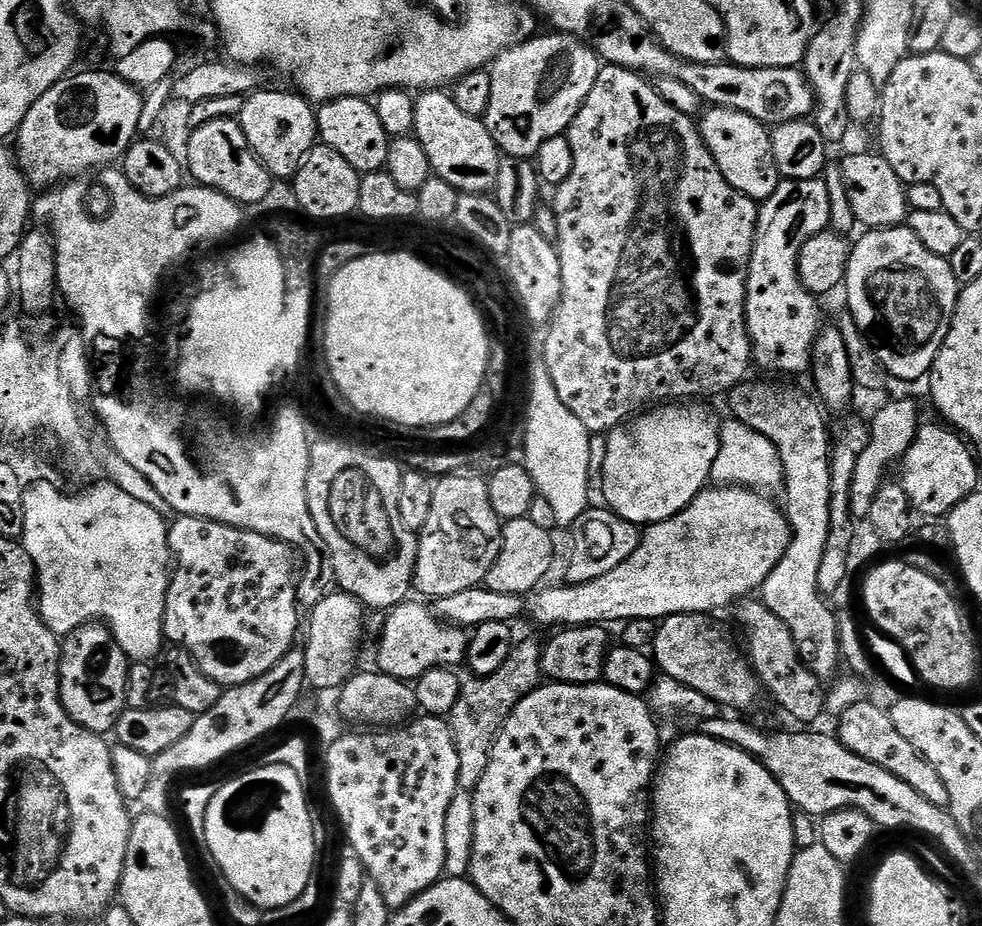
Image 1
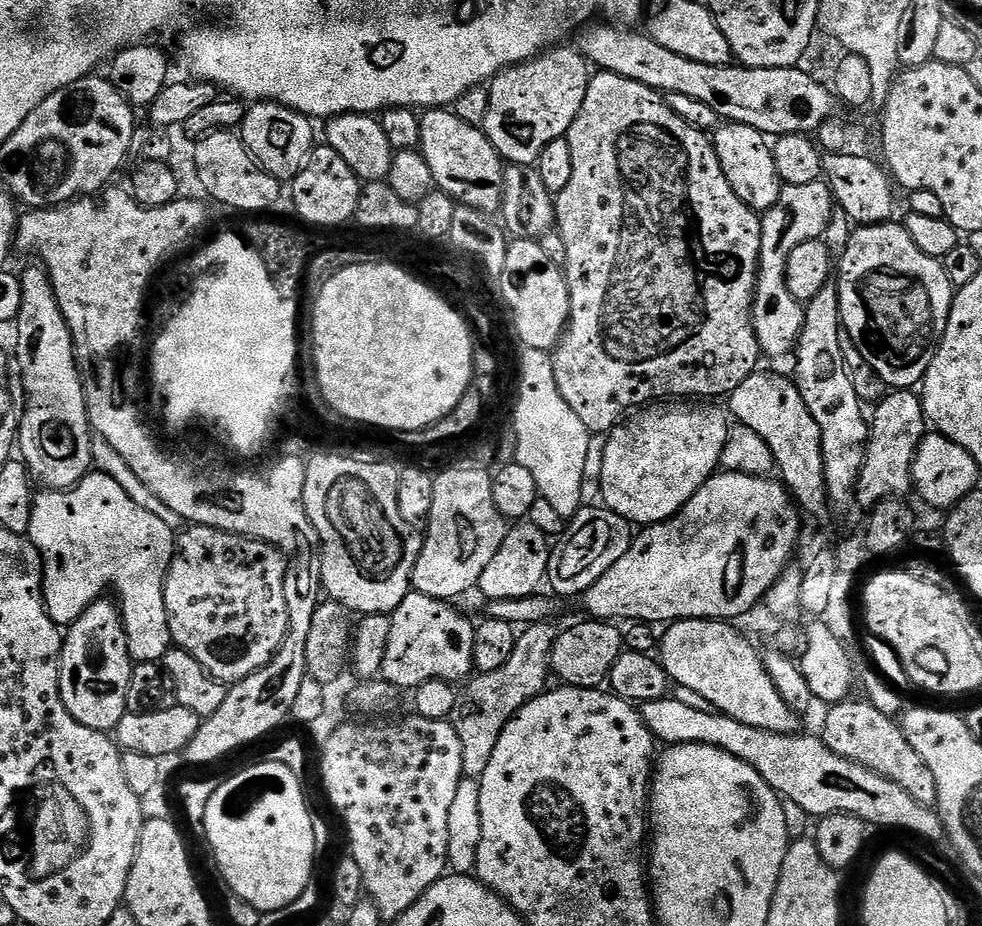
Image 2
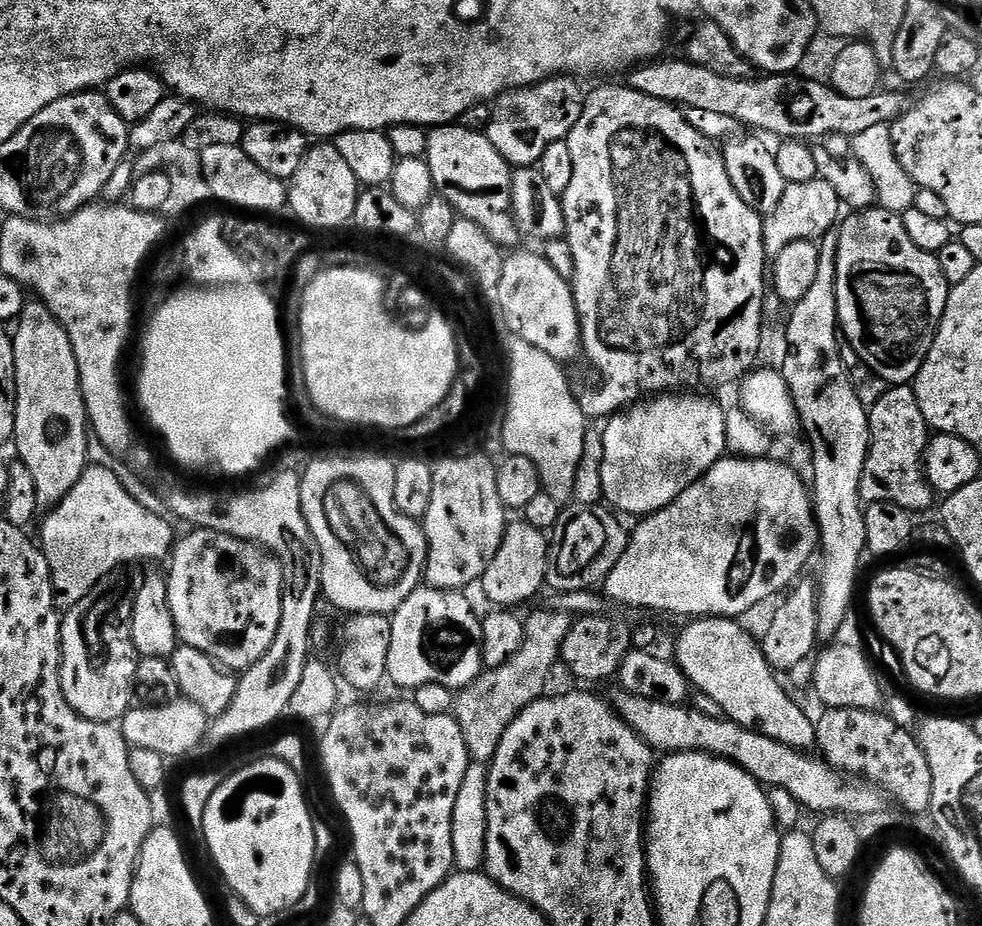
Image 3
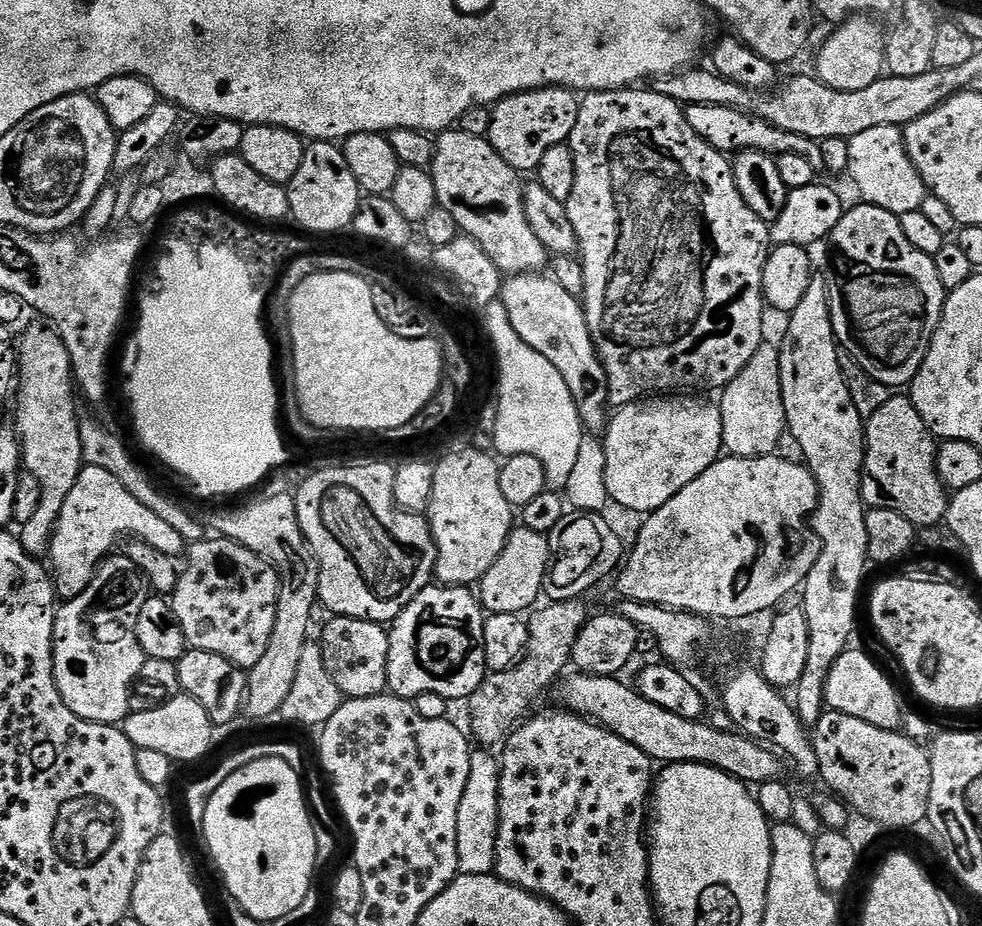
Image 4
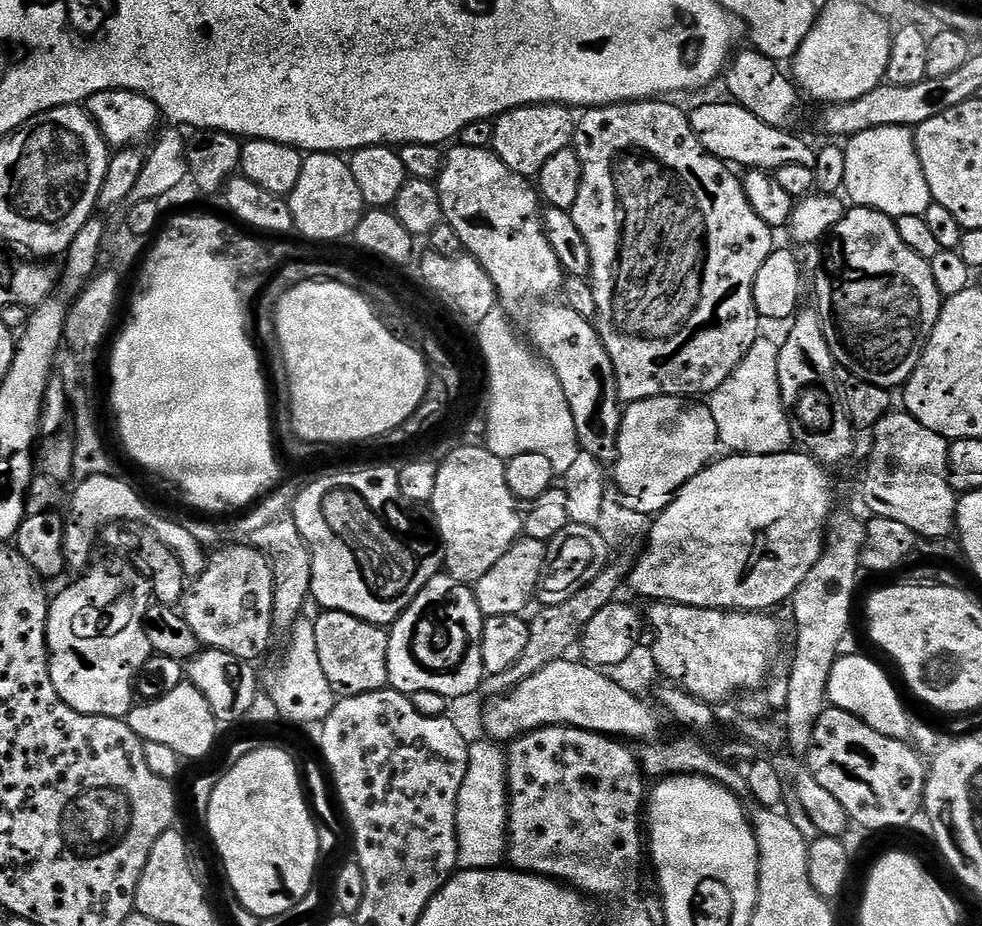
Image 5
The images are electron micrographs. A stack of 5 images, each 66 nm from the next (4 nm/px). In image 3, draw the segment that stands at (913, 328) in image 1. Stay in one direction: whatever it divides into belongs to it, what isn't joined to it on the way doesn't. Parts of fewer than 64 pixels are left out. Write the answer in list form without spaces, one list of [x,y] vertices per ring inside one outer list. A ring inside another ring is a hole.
[[[873,206],[852,214],[839,225],[838,258],[836,259],[836,301],[838,302],[838,322],[843,339],[854,346],[858,358],[877,372],[889,386],[911,385],[942,322],[950,285],[938,266],[935,255],[926,250],[918,250],[906,234],[904,217],[886,208]]]

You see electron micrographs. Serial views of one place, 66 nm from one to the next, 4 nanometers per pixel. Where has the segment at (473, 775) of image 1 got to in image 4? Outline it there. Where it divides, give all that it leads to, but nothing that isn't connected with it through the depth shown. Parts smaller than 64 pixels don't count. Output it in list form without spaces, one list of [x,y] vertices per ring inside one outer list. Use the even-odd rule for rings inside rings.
[[[580,598],[552,600],[545,608],[537,607],[527,617],[528,641],[523,656],[506,670],[488,672],[482,686],[478,686],[478,690],[474,690],[474,694],[466,701],[468,716],[472,719],[470,736],[477,745],[503,745],[514,725],[525,715],[523,712],[539,696],[540,691],[552,682],[554,684],[565,671],[563,668],[572,664],[574,642],[578,642],[578,634],[590,618],[590,611],[588,612],[584,602]]]

